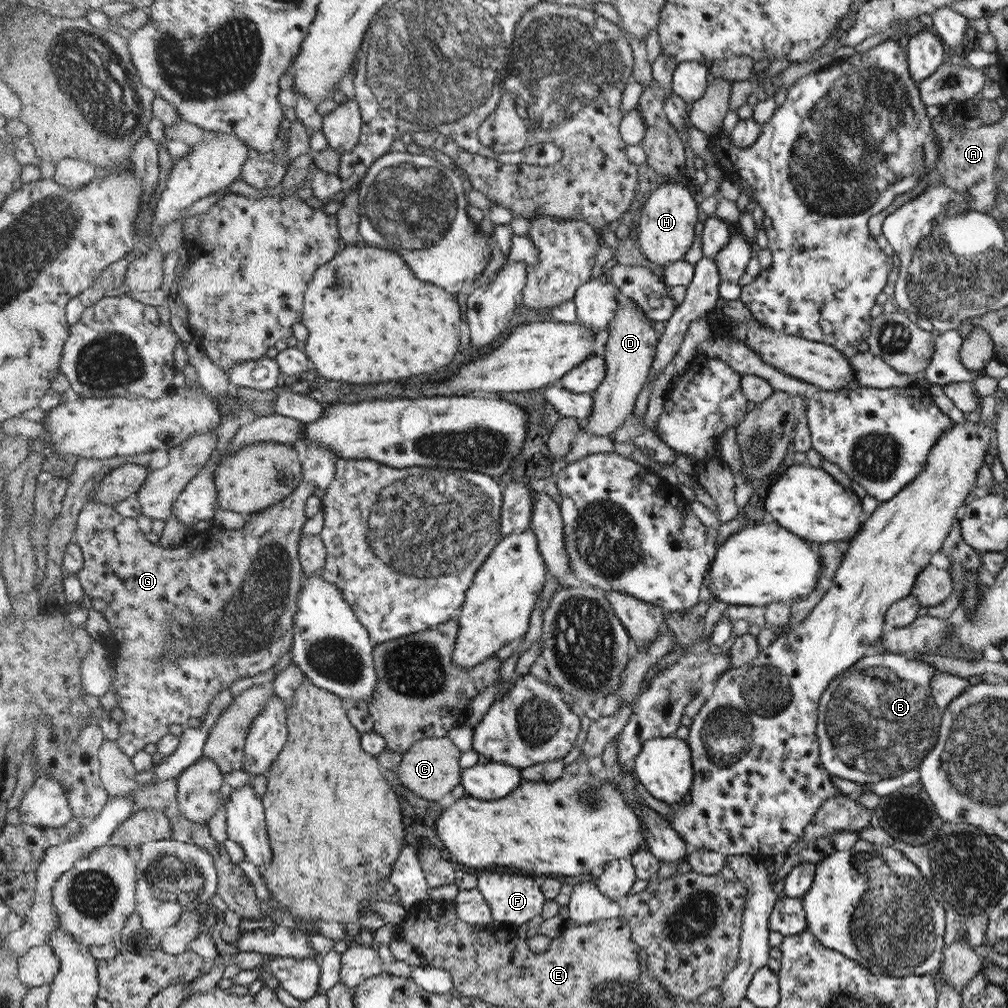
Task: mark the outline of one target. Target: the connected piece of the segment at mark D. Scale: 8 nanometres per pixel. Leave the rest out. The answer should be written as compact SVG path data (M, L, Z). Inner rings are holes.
M618 296L618 307L614 317L608 323L608 342L604 361L607 367L607 376L600 387L592 393L594 407L587 418L585 430L596 436L606 436L619 430L629 416L634 412L634 403L643 386L646 385L651 374L652 363L656 360L656 346L660 337L654 331L654 321L646 317L642 307L631 298ZM617 318L617 320L613 320Z

